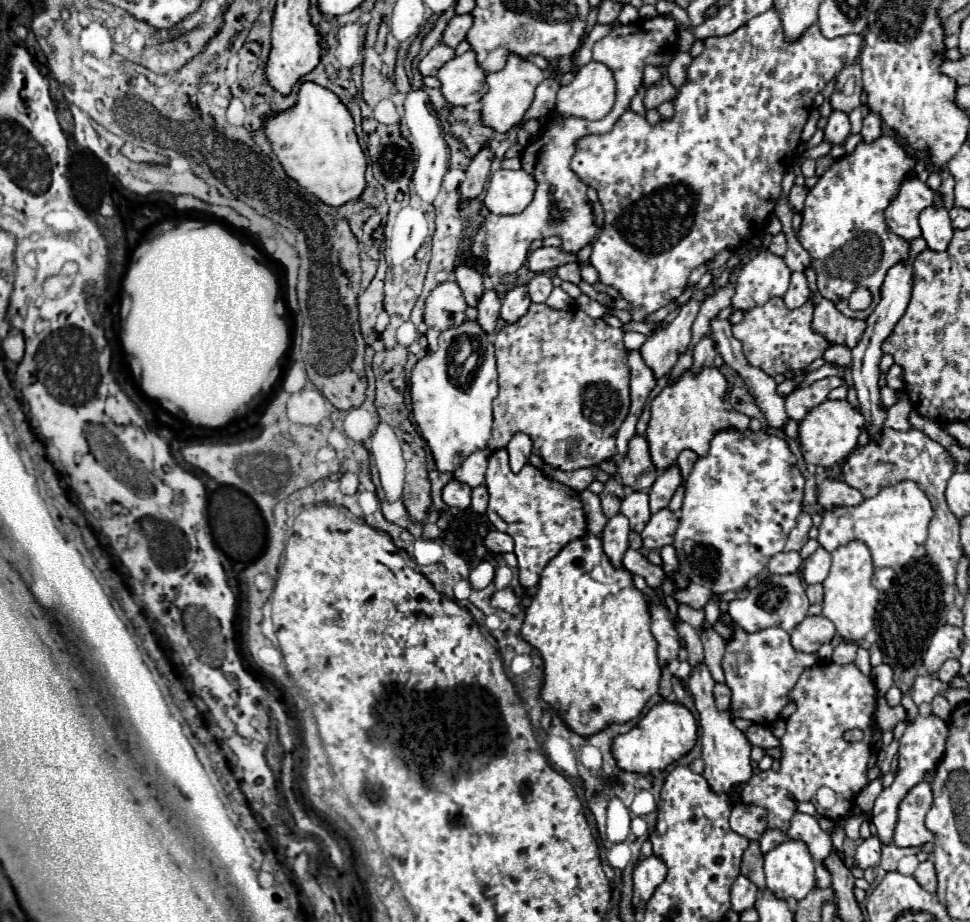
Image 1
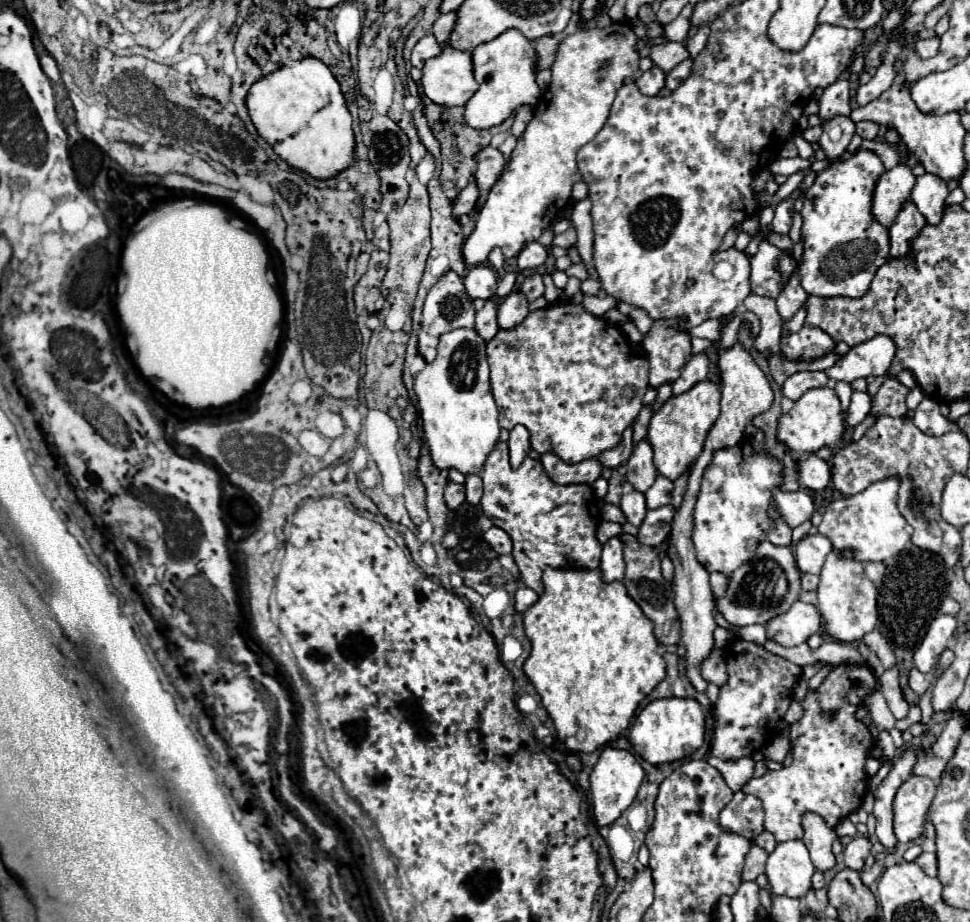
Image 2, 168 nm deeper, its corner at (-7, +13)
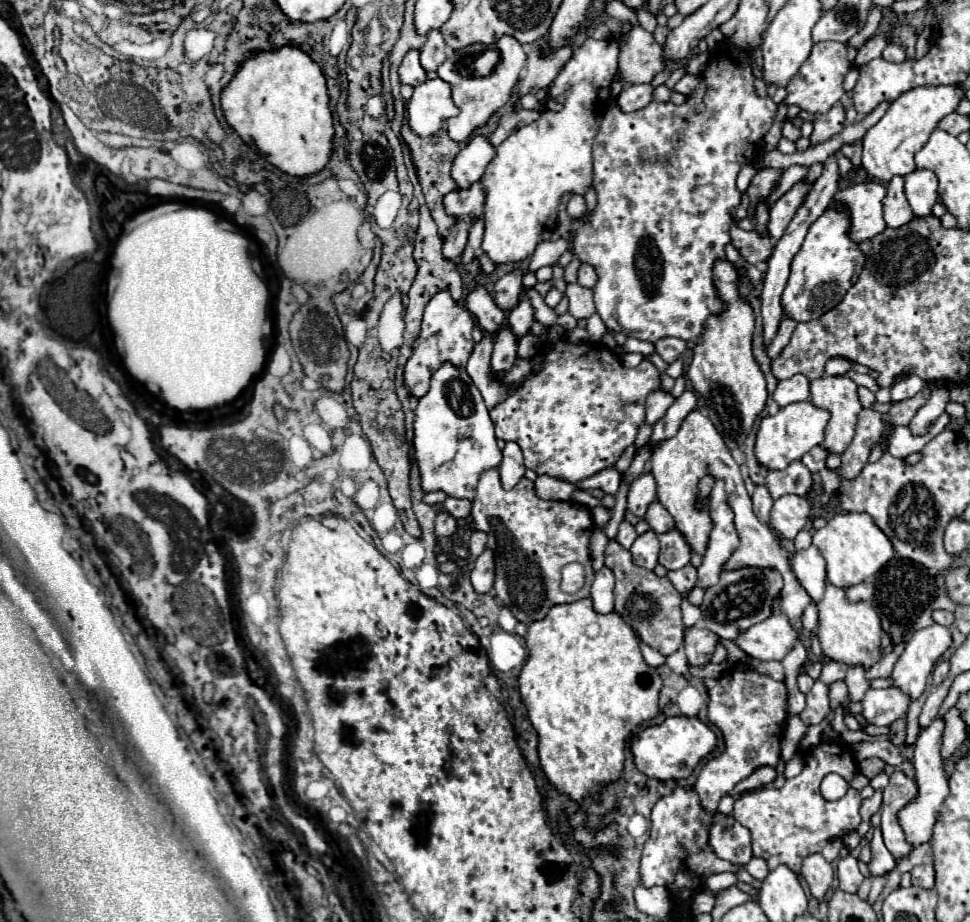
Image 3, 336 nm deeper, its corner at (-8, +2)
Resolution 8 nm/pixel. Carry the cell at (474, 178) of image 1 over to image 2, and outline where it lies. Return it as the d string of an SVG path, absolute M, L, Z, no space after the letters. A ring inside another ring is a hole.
M470 179L468 187L464 187L464 191L460 191L458 199L454 201L454 217L460 217L460 215L470 213L474 209L474 205L476 205L476 199L478 199L476 179Z

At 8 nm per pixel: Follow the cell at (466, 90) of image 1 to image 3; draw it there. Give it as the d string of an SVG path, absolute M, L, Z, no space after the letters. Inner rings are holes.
M435 78L415 88L407 100L407 122L417 136L433 136L445 126L445 120L457 116L459 110L451 102L451 88L447 82Z

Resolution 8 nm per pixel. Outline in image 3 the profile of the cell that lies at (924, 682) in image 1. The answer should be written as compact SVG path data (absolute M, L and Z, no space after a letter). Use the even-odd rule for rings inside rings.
M885 688L885 690L867 690L863 698L861 716L867 724L875 726L889 726L897 718L901 718L909 708L909 698L899 688Z

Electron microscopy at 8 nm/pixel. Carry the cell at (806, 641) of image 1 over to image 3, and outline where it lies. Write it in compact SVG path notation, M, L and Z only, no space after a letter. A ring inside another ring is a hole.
M773 614L773 618L767 618L765 622L751 626L733 642L751 658L781 660L795 646L797 632L789 624L785 614Z

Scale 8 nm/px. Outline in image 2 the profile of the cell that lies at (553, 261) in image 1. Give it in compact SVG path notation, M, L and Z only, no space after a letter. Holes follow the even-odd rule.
M538 241L528 243L520 255L518 255L518 267L520 269L538 269L540 265L544 265L544 261L548 259L548 249L544 245L540 245Z

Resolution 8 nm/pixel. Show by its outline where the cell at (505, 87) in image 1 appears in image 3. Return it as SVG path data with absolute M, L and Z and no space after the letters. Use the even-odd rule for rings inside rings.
M501 36L493 46L499 52L499 62L495 64L493 72L485 78L485 76L475 76L471 72L473 62L479 54L485 52L485 46L481 44L473 44L473 46L465 46L461 50L455 50L453 54L449 54L449 58L445 58L445 62L437 68L437 76L443 82L449 82L451 86L451 94L453 94L453 104L459 108L459 114L455 118L449 118L449 122L445 122L445 130L449 134L449 138L453 138L455 142L463 142L467 140L475 128L483 126L491 114L501 108L505 102L511 100L511 90L515 86L515 82L519 80L521 68L525 66L525 52L521 48L521 44L513 38L513 36Z

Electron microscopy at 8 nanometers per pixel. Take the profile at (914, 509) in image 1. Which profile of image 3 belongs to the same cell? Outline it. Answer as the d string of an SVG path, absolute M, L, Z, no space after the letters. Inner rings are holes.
M835 514L825 528L815 530L813 542L827 564L827 584L849 588L863 582L869 576L875 576L881 566L893 558L893 546L889 538L871 522L867 514Z

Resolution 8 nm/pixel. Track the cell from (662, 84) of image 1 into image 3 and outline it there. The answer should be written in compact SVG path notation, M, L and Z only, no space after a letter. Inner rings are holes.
M635 84L625 88L619 96L617 96L617 106L621 112L635 112L645 108L653 98L653 88L651 84Z

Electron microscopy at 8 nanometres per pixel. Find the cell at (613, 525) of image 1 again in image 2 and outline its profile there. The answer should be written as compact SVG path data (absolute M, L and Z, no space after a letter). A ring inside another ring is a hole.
M612 537L604 543L600 569L604 581L620 581L624 579L624 547L620 547L620 537Z

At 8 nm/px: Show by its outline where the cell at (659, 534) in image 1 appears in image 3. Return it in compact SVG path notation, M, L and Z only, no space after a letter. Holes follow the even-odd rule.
M653 530L645 532L643 536L639 536L633 546L629 548L633 562L641 568L653 570L657 566L657 556L659 556L659 542L657 542L657 534Z

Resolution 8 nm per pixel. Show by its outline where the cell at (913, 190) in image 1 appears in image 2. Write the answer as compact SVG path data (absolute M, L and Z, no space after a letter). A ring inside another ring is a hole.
M906 163L896 165L894 169L886 171L876 185L874 191L874 205L872 213L876 221L882 225L892 225L900 207L904 207L904 199L910 199L912 187L916 185L916 177Z

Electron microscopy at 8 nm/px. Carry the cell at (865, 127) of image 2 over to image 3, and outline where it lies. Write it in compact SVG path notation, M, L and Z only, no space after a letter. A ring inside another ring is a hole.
M855 142L855 144L849 144L849 146L843 146L841 152L851 160L853 170L857 172L859 166L861 166L861 142Z

